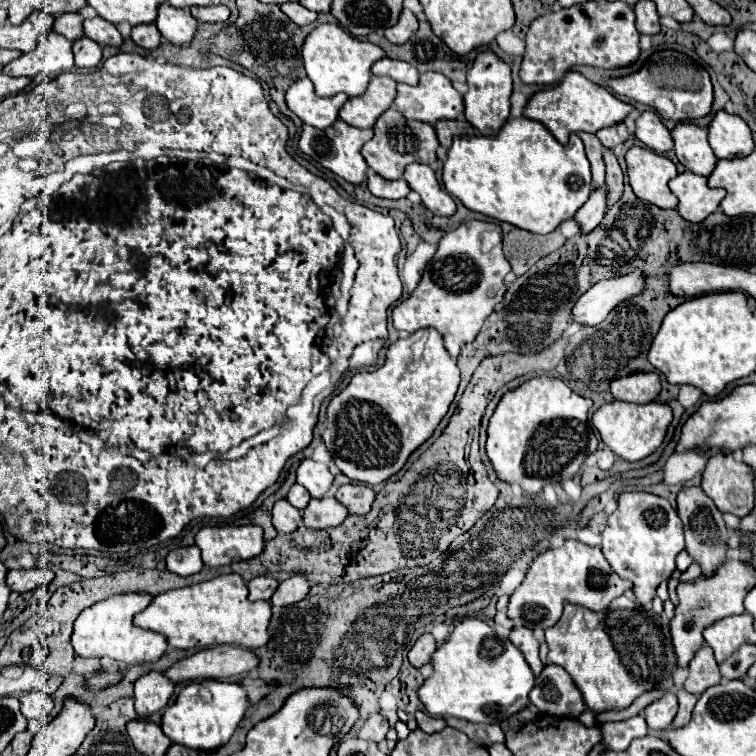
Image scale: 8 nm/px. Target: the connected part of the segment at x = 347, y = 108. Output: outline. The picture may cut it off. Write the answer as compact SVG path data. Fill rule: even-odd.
M373 76L367 92L359 98L349 98L339 110L339 118L349 126L373 128L377 118L393 106L397 96L397 82L391 78Z

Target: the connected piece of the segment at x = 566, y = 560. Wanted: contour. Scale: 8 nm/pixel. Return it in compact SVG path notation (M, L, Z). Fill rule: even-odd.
M567 540L561 548L553 548L543 552L527 570L525 580L521 586L511 594L507 614L509 618L525 628L549 628L557 624L563 614L563 606L579 604L589 610L601 612L605 610L615 598L631 590L633 584L623 580L605 560L599 546L587 546L579 540Z

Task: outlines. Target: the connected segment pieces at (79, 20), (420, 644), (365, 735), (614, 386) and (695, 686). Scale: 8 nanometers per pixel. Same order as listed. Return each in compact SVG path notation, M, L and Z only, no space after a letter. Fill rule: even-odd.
M69 12L69 14L61 14L55 18L53 30L57 34L63 34L67 40L75 42L77 38L83 36L83 16L79 12Z
M423 634L419 636L419 640L415 642L415 646L411 648L409 652L409 662L415 666L415 668L421 668L423 664L427 664L433 656L433 652L437 650L437 644L435 644L435 638L431 634Z
M371 714L367 720L365 720L365 724L363 724L363 728L359 730L359 738L363 738L363 740L373 740L373 742L383 742L385 740L385 736L387 736L387 730L389 730L389 724L387 724L387 720L385 720L385 716L381 716L381 714Z
M635 372L611 382L611 394L623 402L647 404L661 392L661 380L655 372Z
M703 646L689 662L685 690L691 694L701 694L709 686L715 686L719 682L721 682L721 672L719 672L719 664L713 658L713 650L709 646Z

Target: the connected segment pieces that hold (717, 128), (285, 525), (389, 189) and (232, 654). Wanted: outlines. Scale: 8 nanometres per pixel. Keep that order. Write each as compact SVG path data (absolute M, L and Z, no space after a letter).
M719 110L709 124L709 144L717 158L739 158L753 152L751 130L741 116Z
M285 498L277 500L273 506L273 526L277 532L293 532L301 524L301 512L293 508Z
M375 172L369 174L367 178L367 184L369 184L369 190L373 196L379 196L379 198L405 198L411 190L409 190L409 184L405 184L403 178L399 180L385 180L381 176L377 176Z
M215 646L199 650L193 656L187 656L175 662L165 676L173 682L187 680L205 680L205 678L229 678L243 672L249 672L257 666L257 656L241 646Z

